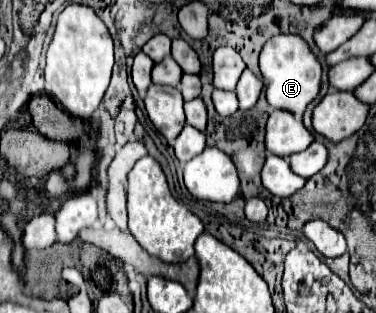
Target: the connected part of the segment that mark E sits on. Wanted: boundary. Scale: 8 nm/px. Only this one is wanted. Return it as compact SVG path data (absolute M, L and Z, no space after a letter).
M292 33L274 35L260 53L260 71L264 77L266 99L274 109L288 109L290 113L302 117L306 107L320 93L322 63L300 35L292 35Z

